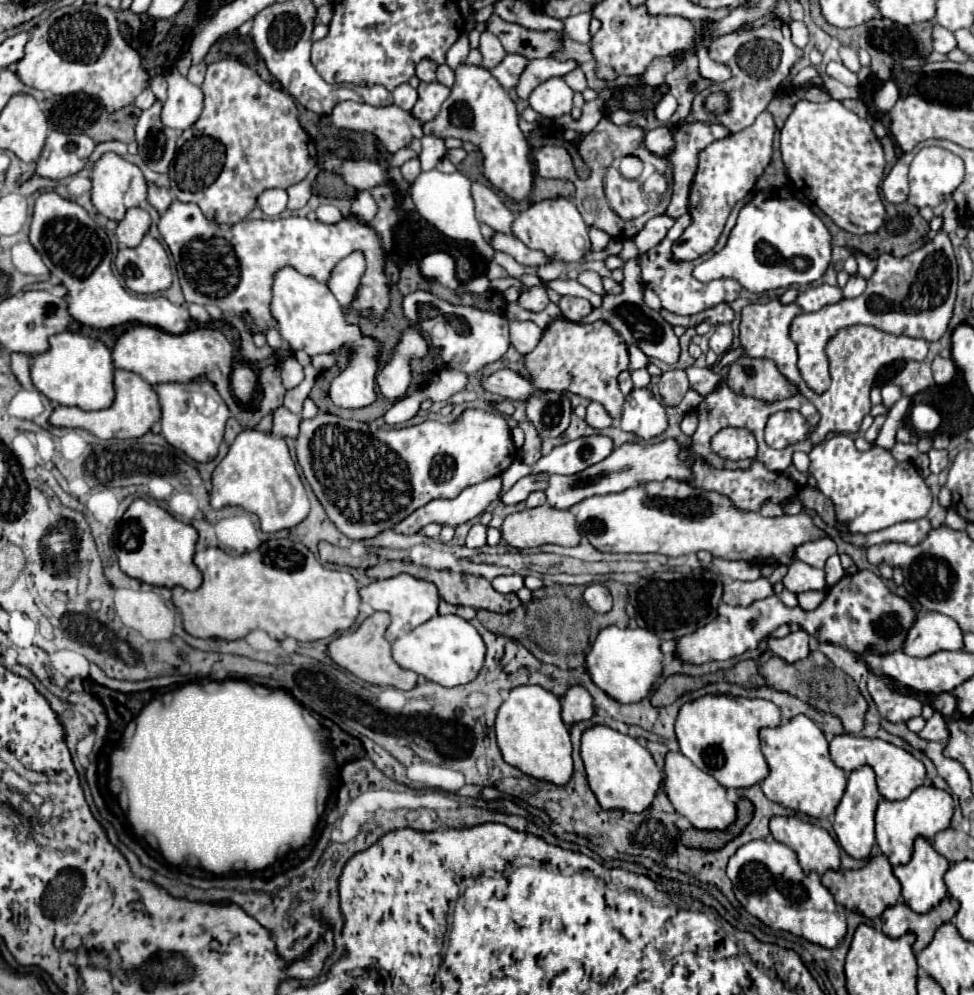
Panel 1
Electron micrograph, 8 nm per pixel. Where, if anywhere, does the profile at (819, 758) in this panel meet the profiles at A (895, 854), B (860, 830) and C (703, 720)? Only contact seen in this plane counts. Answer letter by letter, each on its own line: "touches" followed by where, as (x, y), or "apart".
A: apart
B: touches (842, 795)
C: touches (762, 750)

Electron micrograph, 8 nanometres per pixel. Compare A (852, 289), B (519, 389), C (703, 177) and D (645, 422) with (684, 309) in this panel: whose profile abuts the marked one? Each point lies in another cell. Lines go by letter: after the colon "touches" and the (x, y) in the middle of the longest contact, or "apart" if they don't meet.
A: apart
B: apart
C: touches (716, 242)
D: apart

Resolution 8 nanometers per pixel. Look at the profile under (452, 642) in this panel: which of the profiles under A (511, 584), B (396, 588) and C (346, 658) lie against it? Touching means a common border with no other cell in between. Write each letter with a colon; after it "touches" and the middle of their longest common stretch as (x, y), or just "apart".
A: apart
B: touches (415, 627)
C: touches (400, 665)

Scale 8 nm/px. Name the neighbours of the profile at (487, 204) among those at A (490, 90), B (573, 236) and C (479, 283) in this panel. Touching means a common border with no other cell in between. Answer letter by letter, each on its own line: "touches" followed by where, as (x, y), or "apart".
A: touches (496, 191)
B: touches (512, 224)
C: apart

